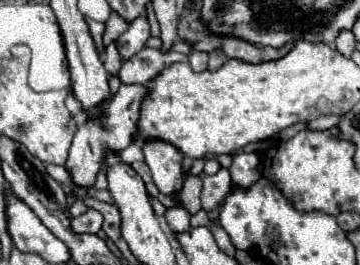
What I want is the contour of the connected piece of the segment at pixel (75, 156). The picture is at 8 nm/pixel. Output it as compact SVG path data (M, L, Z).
M121 85L119 91L113 95L113 99L105 105L105 127L101 123L89 123L89 119L77 129L69 159L67 159L67 169L73 177L73 183L77 187L89 187L95 183L95 177L101 169L101 159L105 159L105 147L113 147L113 151L123 151L133 137L137 135L137 121L139 121L139 111L143 99L149 95L149 89L145 85Z

